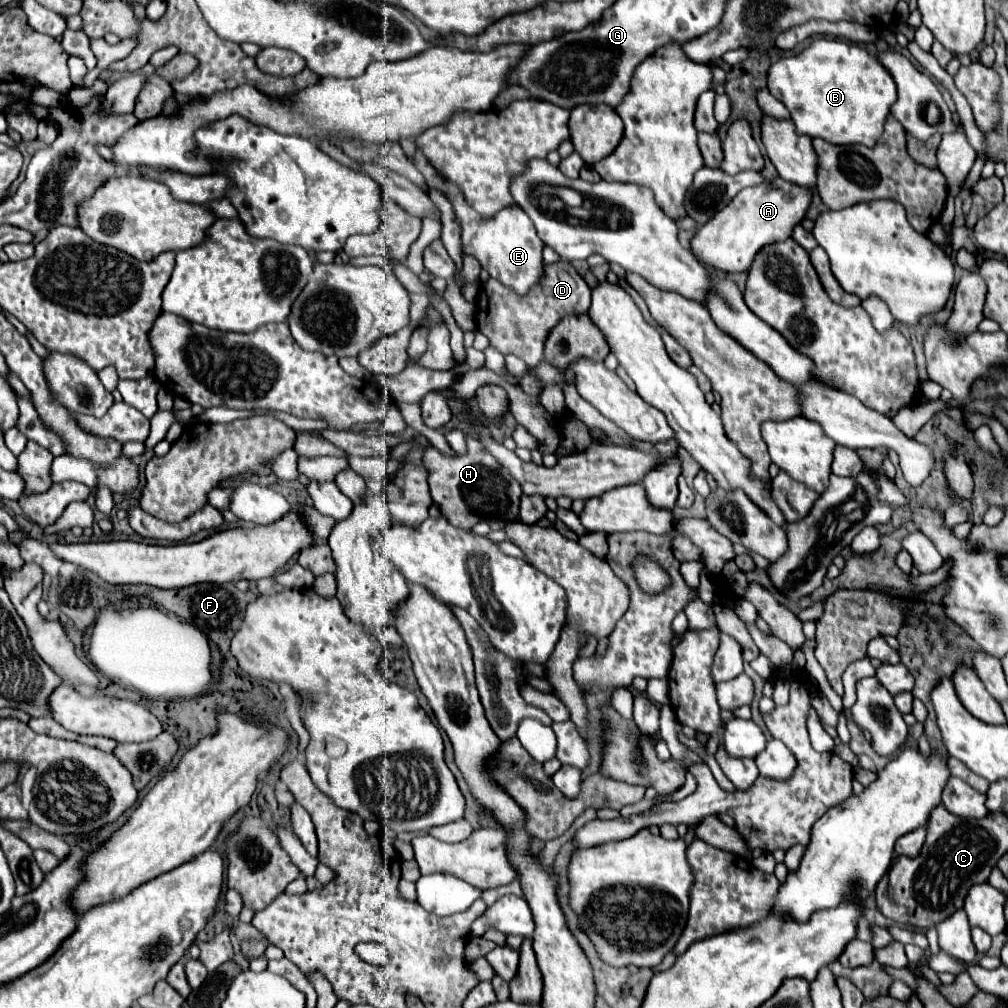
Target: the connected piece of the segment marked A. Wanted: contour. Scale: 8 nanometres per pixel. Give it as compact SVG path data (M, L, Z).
M780 176L764 180L758 186L744 188L736 194L732 204L722 212L716 212L708 224L702 224L692 240L692 252L710 268L720 272L746 272L764 246L788 240L792 228L800 224L810 208L812 190L790 184Z

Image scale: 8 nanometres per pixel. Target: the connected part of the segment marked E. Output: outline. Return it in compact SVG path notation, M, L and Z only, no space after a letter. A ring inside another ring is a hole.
M416 150L412 164L422 172L428 188L442 192L450 200L454 214L456 214L456 220L460 224L462 252L474 256L492 278L500 280L508 288L514 288L520 294L528 292L528 288L532 288L532 284L536 284L536 280L540 280L542 262L544 262L542 260L544 244L536 236L536 230L532 228L532 220L528 220L528 214L518 206L508 206L508 208L500 210L496 216L484 218L464 200L464 194L456 184L448 182L444 176L440 176L434 170L434 166L424 158L424 154L420 150Z

